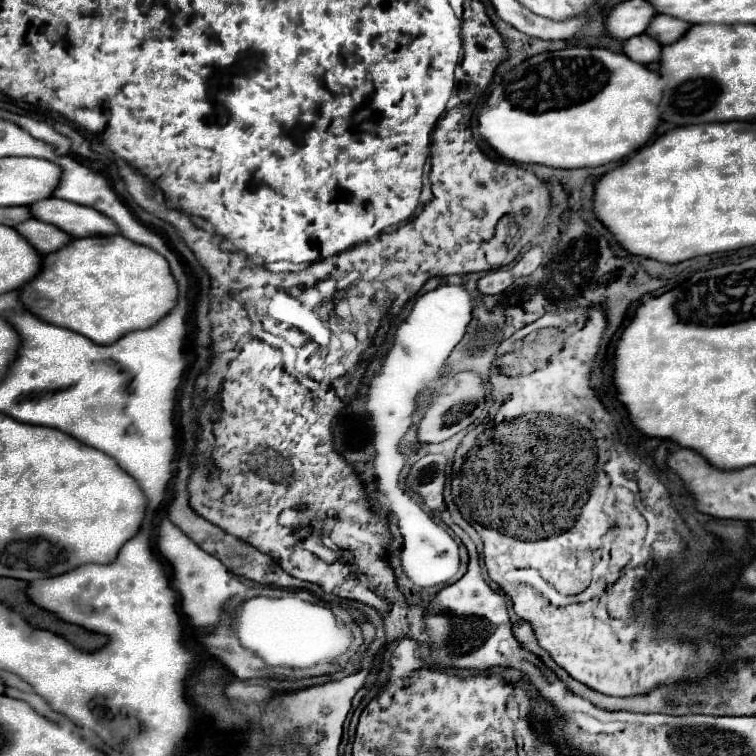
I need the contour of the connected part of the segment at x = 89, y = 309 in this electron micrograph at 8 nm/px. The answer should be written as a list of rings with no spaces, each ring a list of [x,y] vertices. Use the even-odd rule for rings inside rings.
[[[120,234],[76,238],[42,262],[42,276],[20,288],[22,306],[40,320],[78,332],[96,344],[112,344],[128,332],[154,326],[178,298],[166,258]]]

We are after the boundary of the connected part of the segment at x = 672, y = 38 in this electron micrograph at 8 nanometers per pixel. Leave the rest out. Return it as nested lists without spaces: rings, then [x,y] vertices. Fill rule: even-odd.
[[[658,14],[654,20],[650,20],[650,28],[646,28],[644,34],[654,36],[654,40],[658,40],[662,46],[666,46],[666,44],[676,42],[688,28],[690,28],[690,24],[684,20]]]

